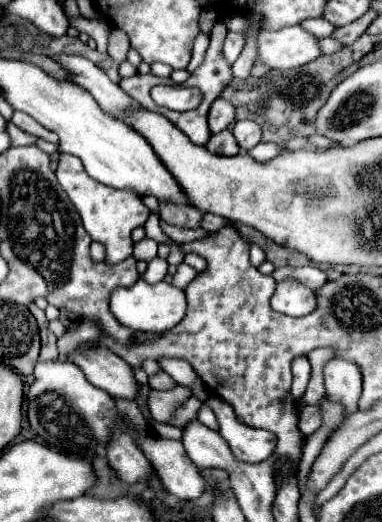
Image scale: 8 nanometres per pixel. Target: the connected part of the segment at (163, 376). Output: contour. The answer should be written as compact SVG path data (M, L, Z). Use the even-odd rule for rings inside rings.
M160 371L160 373L152 375L152 377L148 377L148 385L150 385L150 389L166 391L166 389L172 389L176 385L176 381L166 371Z

